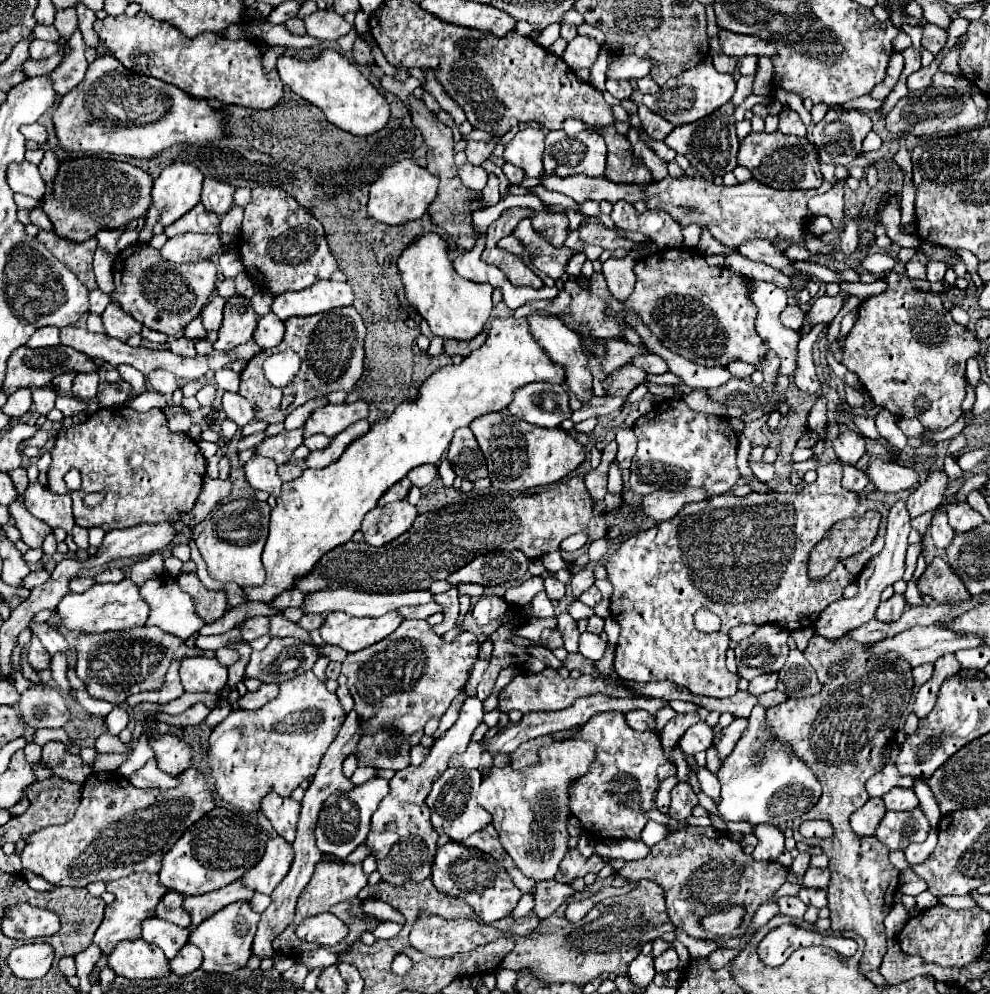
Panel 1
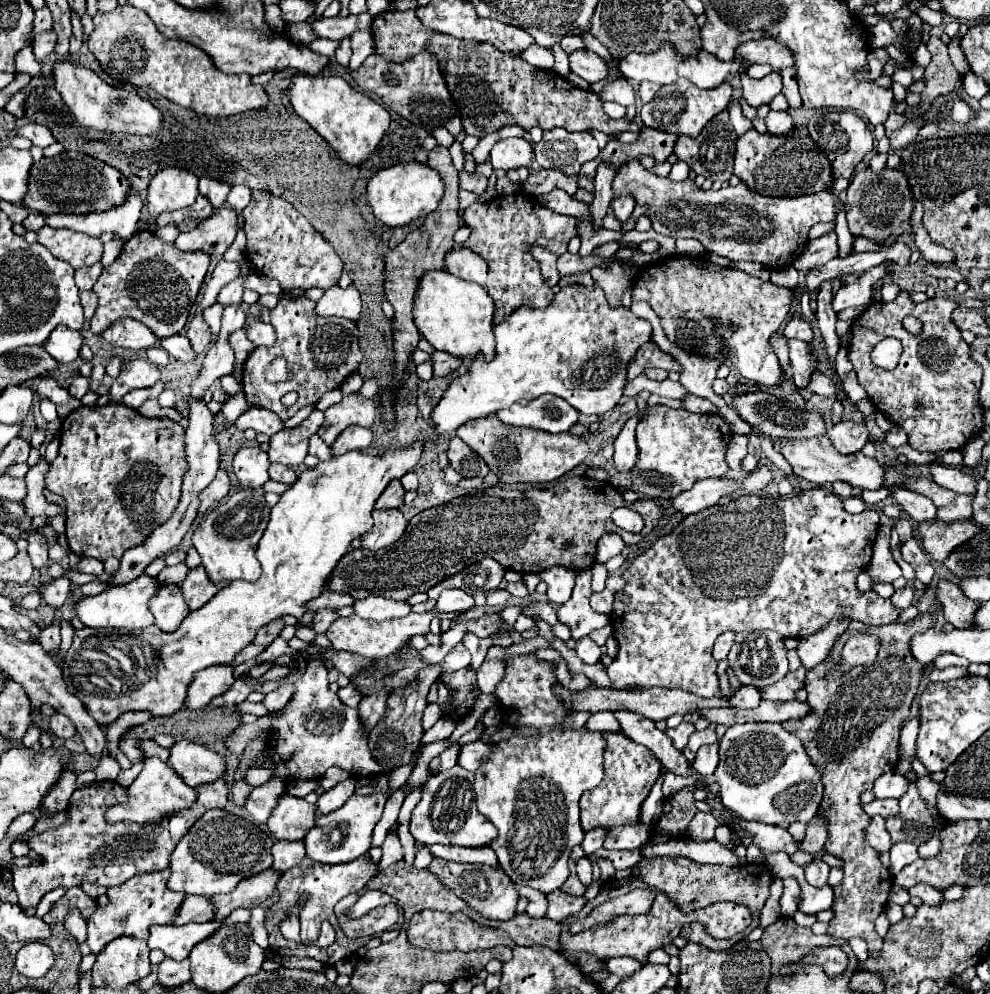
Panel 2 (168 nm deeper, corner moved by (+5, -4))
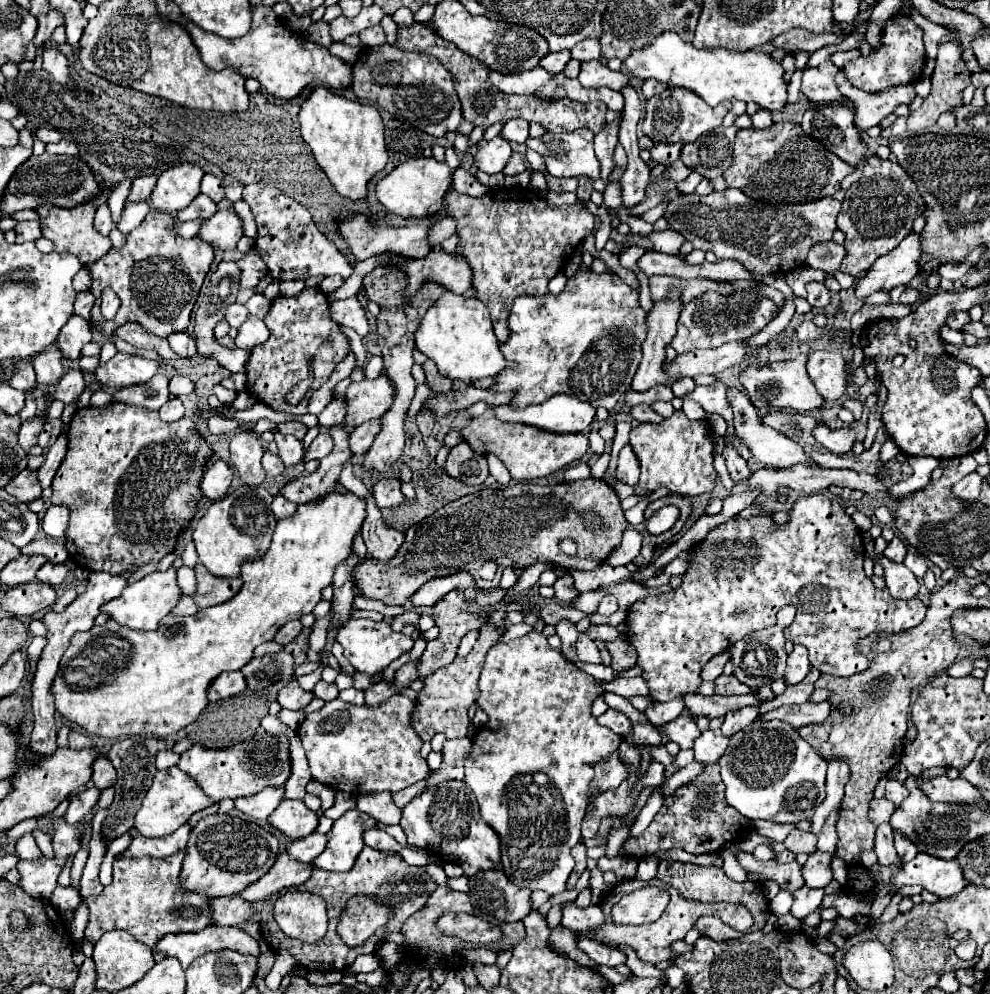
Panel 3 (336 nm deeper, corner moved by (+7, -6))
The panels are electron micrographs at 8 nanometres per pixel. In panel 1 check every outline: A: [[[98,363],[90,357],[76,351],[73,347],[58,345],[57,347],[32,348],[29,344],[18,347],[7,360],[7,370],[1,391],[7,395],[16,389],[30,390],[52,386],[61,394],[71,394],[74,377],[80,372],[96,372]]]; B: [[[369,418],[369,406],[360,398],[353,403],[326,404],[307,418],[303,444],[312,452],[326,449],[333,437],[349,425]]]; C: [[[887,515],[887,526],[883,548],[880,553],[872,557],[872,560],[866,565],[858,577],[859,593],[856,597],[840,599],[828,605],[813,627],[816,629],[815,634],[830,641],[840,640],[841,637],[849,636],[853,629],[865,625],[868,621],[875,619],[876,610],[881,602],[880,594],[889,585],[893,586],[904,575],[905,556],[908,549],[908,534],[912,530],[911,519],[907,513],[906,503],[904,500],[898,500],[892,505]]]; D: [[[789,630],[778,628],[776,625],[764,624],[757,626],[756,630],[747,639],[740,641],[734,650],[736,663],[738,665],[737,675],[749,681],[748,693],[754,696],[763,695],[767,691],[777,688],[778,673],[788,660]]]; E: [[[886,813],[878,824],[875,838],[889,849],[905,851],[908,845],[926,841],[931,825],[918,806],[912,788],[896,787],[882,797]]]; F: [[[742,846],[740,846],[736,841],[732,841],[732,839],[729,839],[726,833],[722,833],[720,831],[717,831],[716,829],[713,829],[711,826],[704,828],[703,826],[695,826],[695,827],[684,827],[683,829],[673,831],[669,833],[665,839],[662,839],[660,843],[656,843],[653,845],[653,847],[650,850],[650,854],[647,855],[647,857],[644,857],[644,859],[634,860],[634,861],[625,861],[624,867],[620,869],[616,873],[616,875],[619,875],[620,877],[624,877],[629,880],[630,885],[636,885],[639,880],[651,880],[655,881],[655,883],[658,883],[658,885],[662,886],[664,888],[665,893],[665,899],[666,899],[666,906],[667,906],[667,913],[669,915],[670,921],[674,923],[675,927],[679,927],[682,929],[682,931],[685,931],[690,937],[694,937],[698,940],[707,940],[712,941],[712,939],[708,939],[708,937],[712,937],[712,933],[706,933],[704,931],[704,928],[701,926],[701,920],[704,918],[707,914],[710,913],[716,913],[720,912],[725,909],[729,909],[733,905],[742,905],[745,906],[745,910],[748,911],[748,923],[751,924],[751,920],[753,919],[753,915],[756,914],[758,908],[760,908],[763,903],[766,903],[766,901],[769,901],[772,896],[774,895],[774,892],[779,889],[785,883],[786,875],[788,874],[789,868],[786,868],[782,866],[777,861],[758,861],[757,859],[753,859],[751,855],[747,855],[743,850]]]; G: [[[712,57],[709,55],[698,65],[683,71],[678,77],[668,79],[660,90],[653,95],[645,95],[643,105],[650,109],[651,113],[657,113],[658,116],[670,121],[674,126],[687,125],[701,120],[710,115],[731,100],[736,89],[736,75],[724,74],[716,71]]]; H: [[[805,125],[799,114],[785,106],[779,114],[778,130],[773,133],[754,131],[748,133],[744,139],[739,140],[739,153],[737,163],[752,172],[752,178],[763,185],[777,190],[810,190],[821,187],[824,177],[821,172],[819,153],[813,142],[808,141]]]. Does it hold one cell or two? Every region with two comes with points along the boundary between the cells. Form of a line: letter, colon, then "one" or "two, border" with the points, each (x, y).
A: two, border (76, 373), (73, 370), (62, 372), (51, 381), (51, 385)
B: two, border (305, 438), (314, 433), (323, 433), (331, 439)
C: one
D: two, border (776, 674), (774, 672), (764, 673), (754, 676), (749, 681)
E: two, border (919, 806), (909, 810), (886, 810)
F: one
G: one
H: two, border (778, 130), (787, 134), (805, 137)

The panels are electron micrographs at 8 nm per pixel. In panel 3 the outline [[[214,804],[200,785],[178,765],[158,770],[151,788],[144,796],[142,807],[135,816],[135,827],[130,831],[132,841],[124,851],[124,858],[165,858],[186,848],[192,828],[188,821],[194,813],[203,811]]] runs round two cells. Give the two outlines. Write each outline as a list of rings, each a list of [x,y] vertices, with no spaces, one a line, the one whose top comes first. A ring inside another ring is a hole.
[[[178,765],[158,770],[152,780],[151,788],[147,791],[147,796],[144,796],[142,807],[135,816],[134,829],[149,838],[172,835],[179,827],[188,823],[191,815],[213,804],[213,799],[206,795],[195,779],[183,772]]]
[[[188,823],[179,827],[172,835],[159,838],[144,837],[137,830],[132,829],[130,835],[132,841],[128,849],[124,851],[124,858],[165,858],[176,851],[186,848],[192,828]]]

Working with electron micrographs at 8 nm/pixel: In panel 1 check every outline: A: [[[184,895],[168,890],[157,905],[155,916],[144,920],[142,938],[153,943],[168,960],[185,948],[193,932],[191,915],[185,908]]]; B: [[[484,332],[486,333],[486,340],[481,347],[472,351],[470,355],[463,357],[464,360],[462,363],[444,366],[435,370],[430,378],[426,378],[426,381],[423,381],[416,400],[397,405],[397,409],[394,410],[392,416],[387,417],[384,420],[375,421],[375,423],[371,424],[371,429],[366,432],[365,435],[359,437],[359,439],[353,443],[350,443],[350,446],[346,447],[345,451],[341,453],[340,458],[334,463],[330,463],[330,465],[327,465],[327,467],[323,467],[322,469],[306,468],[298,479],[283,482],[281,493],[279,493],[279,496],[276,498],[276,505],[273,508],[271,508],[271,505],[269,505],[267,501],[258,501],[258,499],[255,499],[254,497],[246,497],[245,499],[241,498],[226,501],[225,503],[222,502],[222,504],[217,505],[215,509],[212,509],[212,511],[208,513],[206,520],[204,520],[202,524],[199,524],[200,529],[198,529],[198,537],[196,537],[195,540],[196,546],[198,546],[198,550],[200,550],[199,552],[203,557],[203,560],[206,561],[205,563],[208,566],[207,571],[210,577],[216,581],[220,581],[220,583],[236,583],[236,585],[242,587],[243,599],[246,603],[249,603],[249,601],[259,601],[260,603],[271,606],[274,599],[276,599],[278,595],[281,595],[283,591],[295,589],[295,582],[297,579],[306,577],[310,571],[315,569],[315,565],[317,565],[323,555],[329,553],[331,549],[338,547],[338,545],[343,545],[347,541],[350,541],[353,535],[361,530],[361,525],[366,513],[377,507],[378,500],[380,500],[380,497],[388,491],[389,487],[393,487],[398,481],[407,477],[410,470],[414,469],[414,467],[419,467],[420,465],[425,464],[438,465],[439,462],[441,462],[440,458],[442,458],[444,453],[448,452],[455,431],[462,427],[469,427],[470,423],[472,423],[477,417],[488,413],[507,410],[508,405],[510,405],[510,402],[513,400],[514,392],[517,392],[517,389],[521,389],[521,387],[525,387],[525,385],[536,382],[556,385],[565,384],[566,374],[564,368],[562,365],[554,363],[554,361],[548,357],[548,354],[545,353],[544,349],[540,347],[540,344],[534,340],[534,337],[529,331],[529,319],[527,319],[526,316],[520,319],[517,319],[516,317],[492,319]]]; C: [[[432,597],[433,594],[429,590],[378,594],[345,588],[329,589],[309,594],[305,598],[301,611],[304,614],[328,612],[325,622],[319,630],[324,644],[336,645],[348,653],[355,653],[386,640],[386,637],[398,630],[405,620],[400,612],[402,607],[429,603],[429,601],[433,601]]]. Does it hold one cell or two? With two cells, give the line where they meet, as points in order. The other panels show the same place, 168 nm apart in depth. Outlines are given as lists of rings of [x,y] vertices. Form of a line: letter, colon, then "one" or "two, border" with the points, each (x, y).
A: two, border (155, 916), (169, 922), (190, 926)
B: two, border (271, 508), (267, 536), (260, 558), (264, 568), (264, 582), (242, 588)
C: two, border (399, 611), (397, 609), (378, 617), (353, 616), (339, 610), (328, 613)

